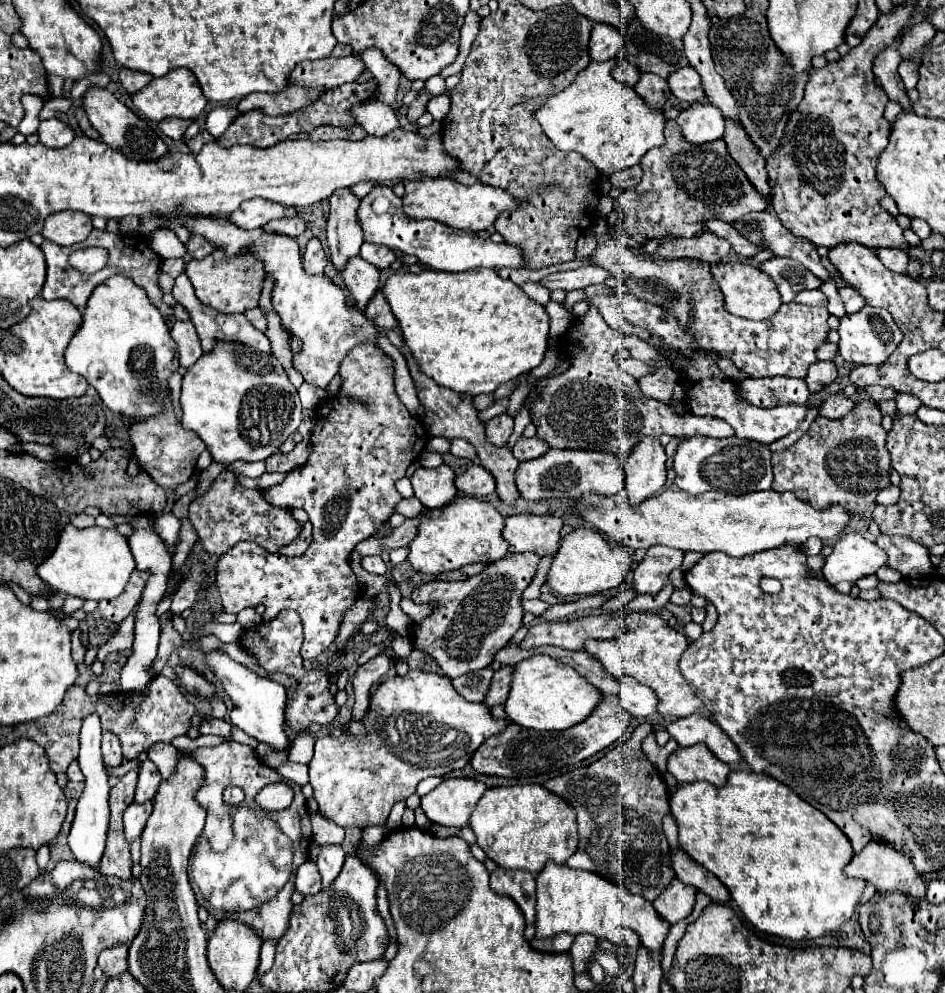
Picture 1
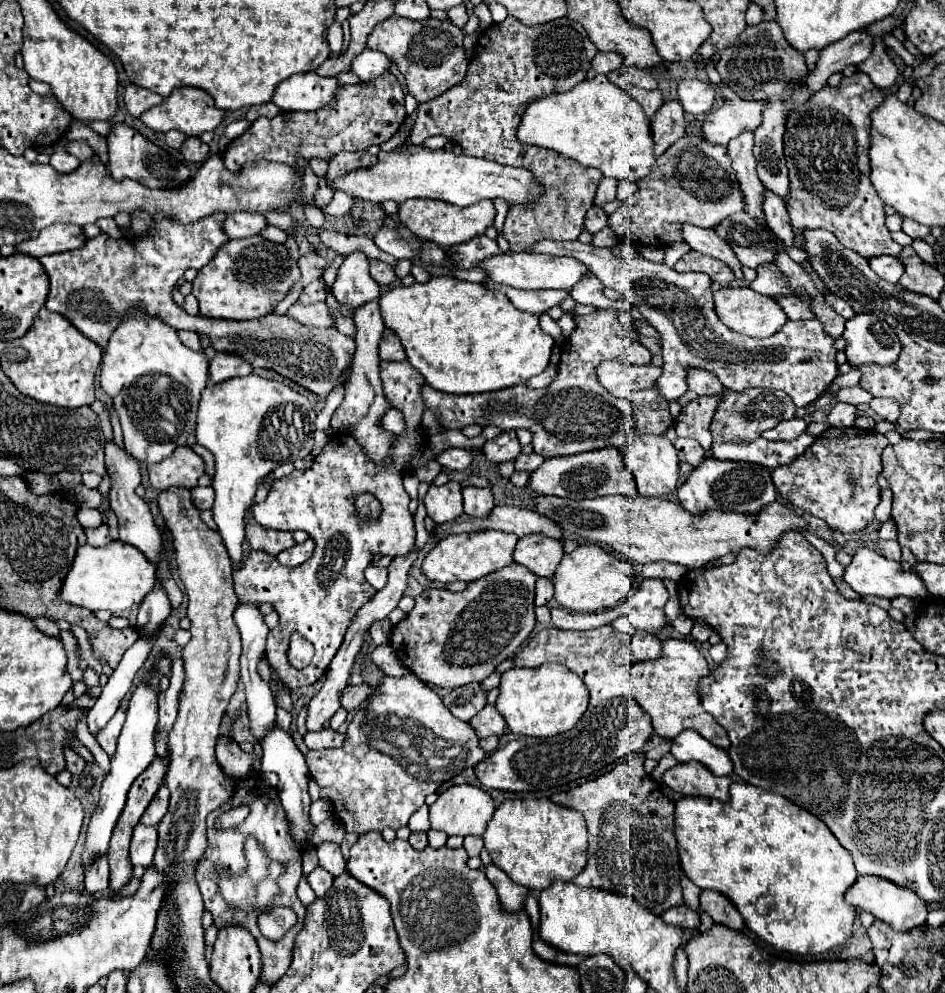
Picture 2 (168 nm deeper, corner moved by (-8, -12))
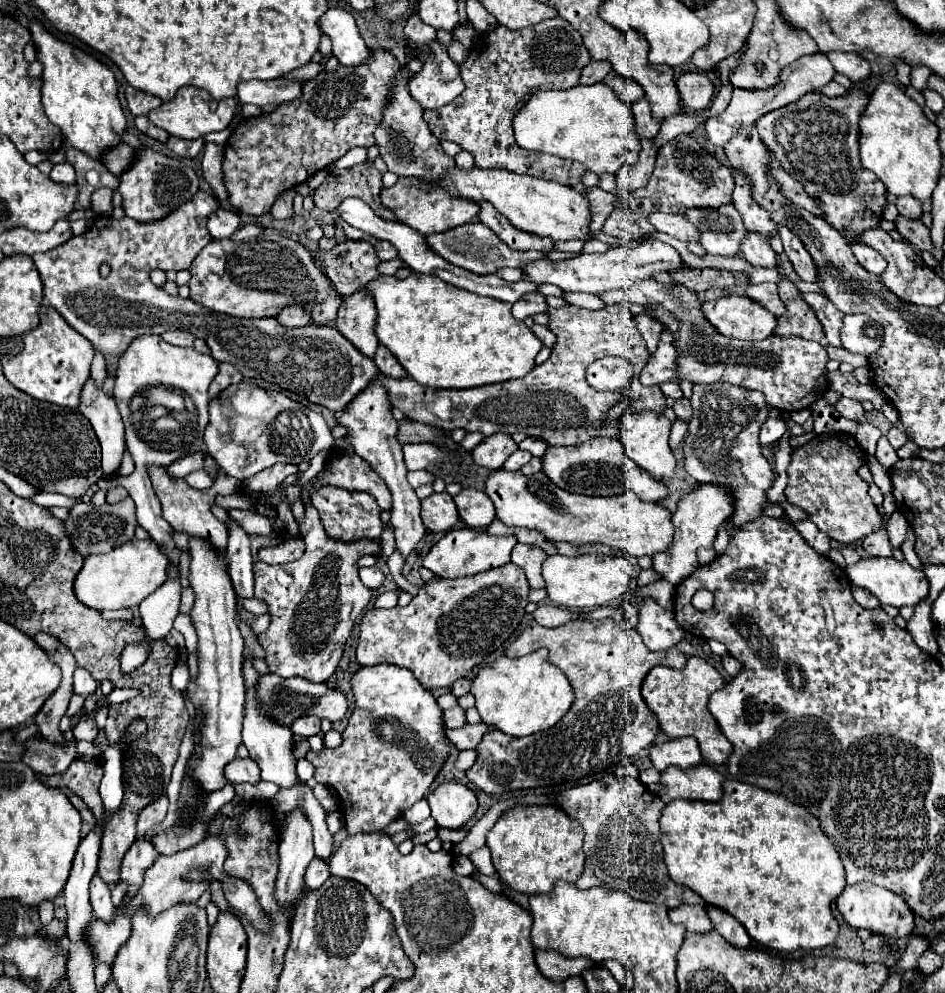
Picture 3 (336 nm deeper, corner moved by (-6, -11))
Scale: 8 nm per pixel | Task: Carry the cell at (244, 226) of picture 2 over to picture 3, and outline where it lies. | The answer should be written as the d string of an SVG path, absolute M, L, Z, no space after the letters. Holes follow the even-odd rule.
M216 209L210 217L208 217L208 231L212 235L212 239L226 239L230 237L240 225L240 217L232 211L226 209Z

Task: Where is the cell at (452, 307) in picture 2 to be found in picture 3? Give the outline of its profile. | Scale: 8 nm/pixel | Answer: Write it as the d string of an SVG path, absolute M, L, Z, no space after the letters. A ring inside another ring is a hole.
M412 273L406 279L380 275L378 279L370 281L366 289L370 291L378 311L376 335L380 343L386 345L386 349L408 371L408 375L424 387L468 389L518 379L534 369L534 359L542 349L542 343L524 325L524 321L512 317L510 313L512 305L506 305L504 301L474 295L470 291L444 283L436 275L420 275L420 273Z

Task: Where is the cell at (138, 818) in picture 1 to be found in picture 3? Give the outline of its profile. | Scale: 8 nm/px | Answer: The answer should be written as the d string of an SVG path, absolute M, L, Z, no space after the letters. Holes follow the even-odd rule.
M136 839L134 845L128 849L124 861L122 861L122 869L120 869L120 881L124 881L128 885L126 889L126 899L132 899L142 881L144 881L144 873L150 865L154 865L154 861L158 859L158 851L154 849L150 839Z

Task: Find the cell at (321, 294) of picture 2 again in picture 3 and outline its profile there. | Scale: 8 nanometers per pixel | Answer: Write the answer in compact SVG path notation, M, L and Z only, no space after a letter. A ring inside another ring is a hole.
M286 307L278 315L278 323L284 325L284 327L288 327L288 329L304 327L304 325L310 323L310 315L302 307Z

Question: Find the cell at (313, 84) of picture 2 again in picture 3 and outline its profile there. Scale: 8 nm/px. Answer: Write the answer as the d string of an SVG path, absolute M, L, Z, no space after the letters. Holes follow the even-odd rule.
M274 79L274 81L242 81L238 83L236 99L246 105L258 105L264 107L268 103L288 103L296 97L300 97L302 83L286 81L286 79Z

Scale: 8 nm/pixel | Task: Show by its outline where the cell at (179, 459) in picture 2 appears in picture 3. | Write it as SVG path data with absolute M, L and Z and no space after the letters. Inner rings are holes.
M196 453L196 455L182 457L182 459L174 461L174 463L168 467L168 473L170 473L172 477L186 477L188 473L198 471L198 469L204 469L204 453Z

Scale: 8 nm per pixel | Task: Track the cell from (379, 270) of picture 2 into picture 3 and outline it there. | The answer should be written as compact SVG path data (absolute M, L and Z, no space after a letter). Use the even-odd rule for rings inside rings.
M346 239L336 243L332 251L316 249L314 255L340 295L352 295L378 277L376 267L380 261L368 241Z

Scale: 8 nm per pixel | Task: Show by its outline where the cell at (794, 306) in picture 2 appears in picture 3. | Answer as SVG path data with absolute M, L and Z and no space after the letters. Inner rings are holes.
M750 283L744 295L750 297L754 303L760 303L764 309L768 309L774 315L786 313L784 303L780 301L778 289L774 283Z

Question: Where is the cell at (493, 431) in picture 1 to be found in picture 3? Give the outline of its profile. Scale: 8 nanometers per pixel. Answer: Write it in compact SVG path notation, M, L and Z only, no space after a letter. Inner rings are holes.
M494 433L486 437L480 445L472 449L472 459L480 467L486 467L490 471L498 469L504 465L504 461L518 449L518 445L512 441L510 435L506 433Z

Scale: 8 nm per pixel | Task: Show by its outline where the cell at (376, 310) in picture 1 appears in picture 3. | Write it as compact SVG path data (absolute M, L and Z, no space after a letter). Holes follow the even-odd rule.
M384 345L378 347L378 351L374 355L374 363L380 369L380 373L386 375L386 377L394 377L394 379L404 379L406 377L406 371L402 369L402 365L398 365L394 355Z

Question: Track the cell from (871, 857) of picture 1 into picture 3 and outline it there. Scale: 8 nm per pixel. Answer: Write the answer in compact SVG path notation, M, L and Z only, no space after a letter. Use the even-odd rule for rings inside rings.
M856 883L852 887L846 887L836 899L836 911L846 919L850 927L868 929L872 933L878 933L890 939L908 937L914 929L914 915L908 909L908 905L902 901L902 897L872 883Z

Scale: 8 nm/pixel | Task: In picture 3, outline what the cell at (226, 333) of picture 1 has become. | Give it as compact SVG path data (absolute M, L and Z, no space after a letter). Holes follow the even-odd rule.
M222 363L218 375L210 385L210 399L216 399L224 389L228 389L230 385L238 385L240 381L242 381L242 375L238 373L238 369L230 363Z

